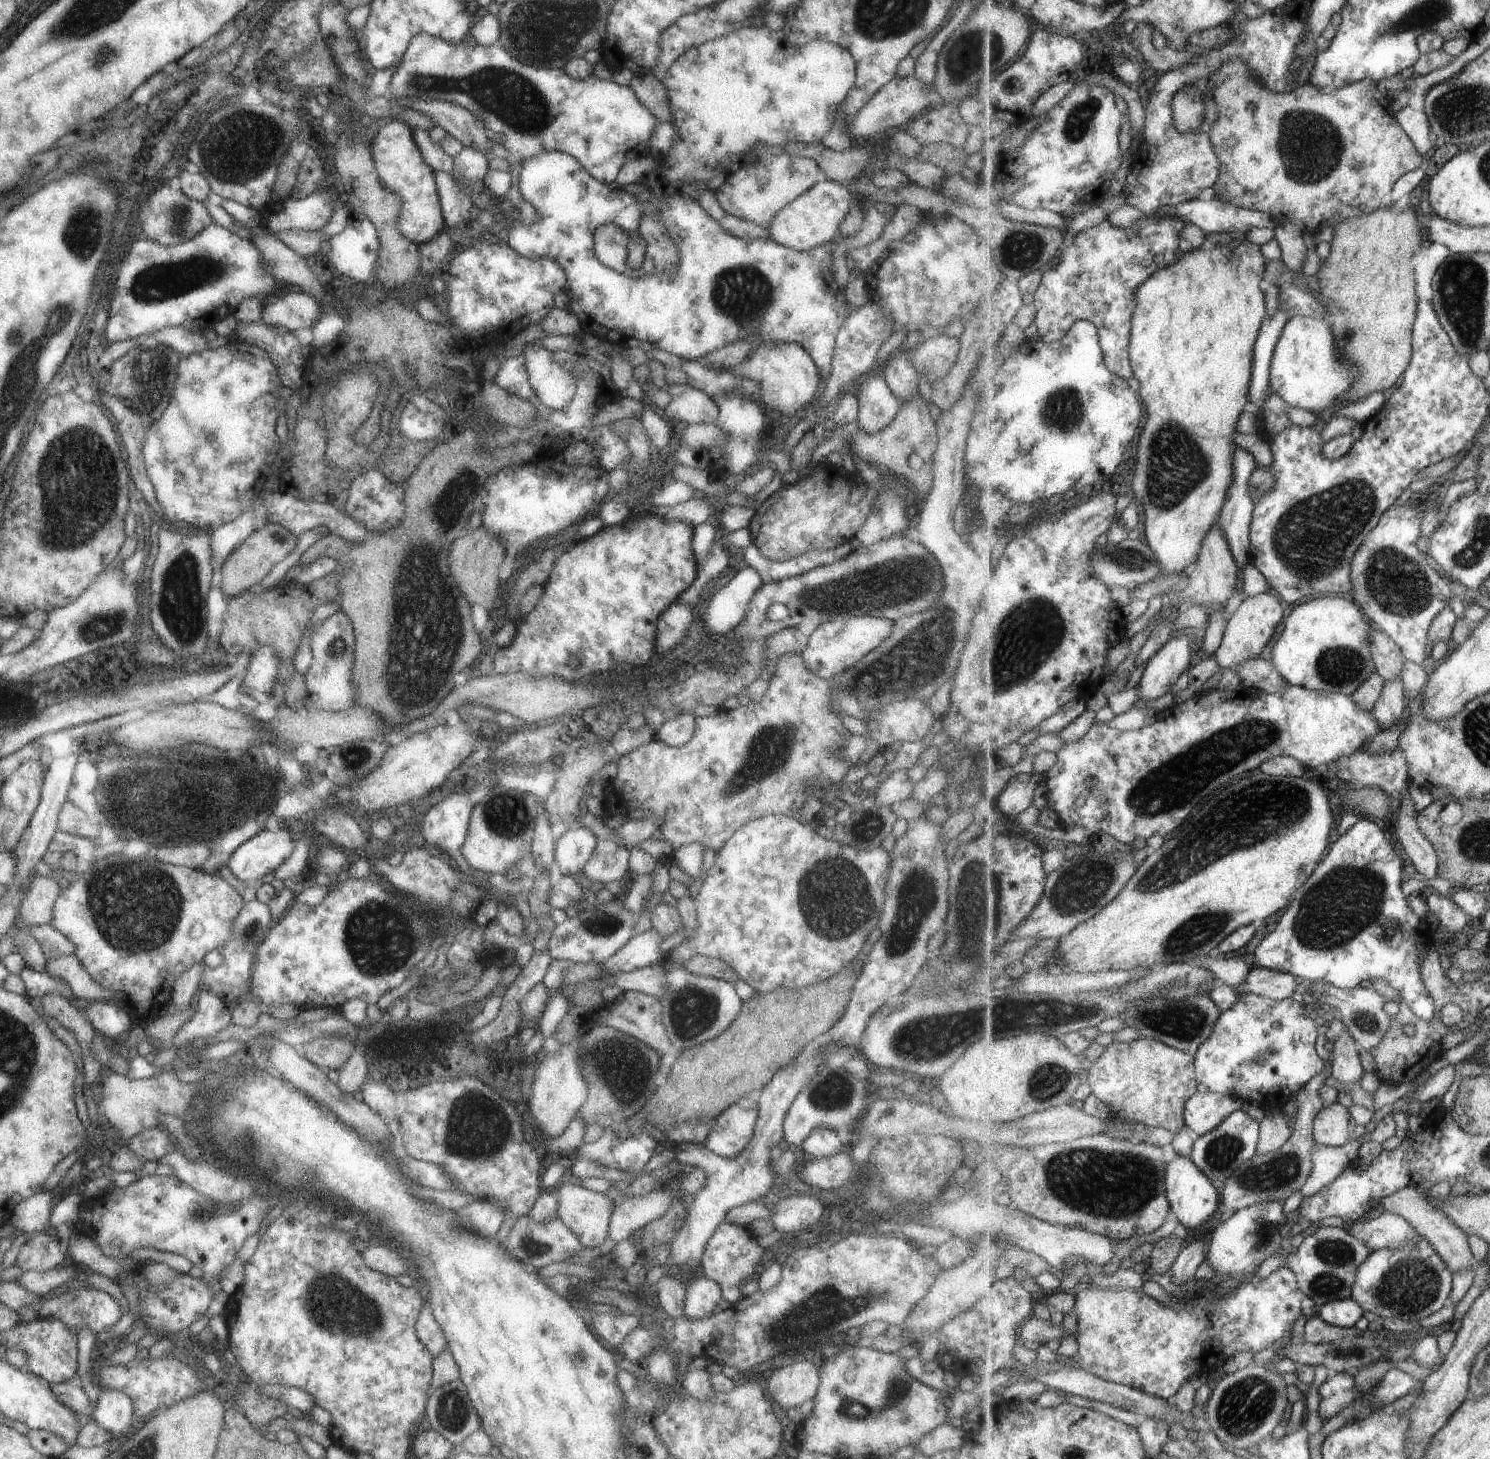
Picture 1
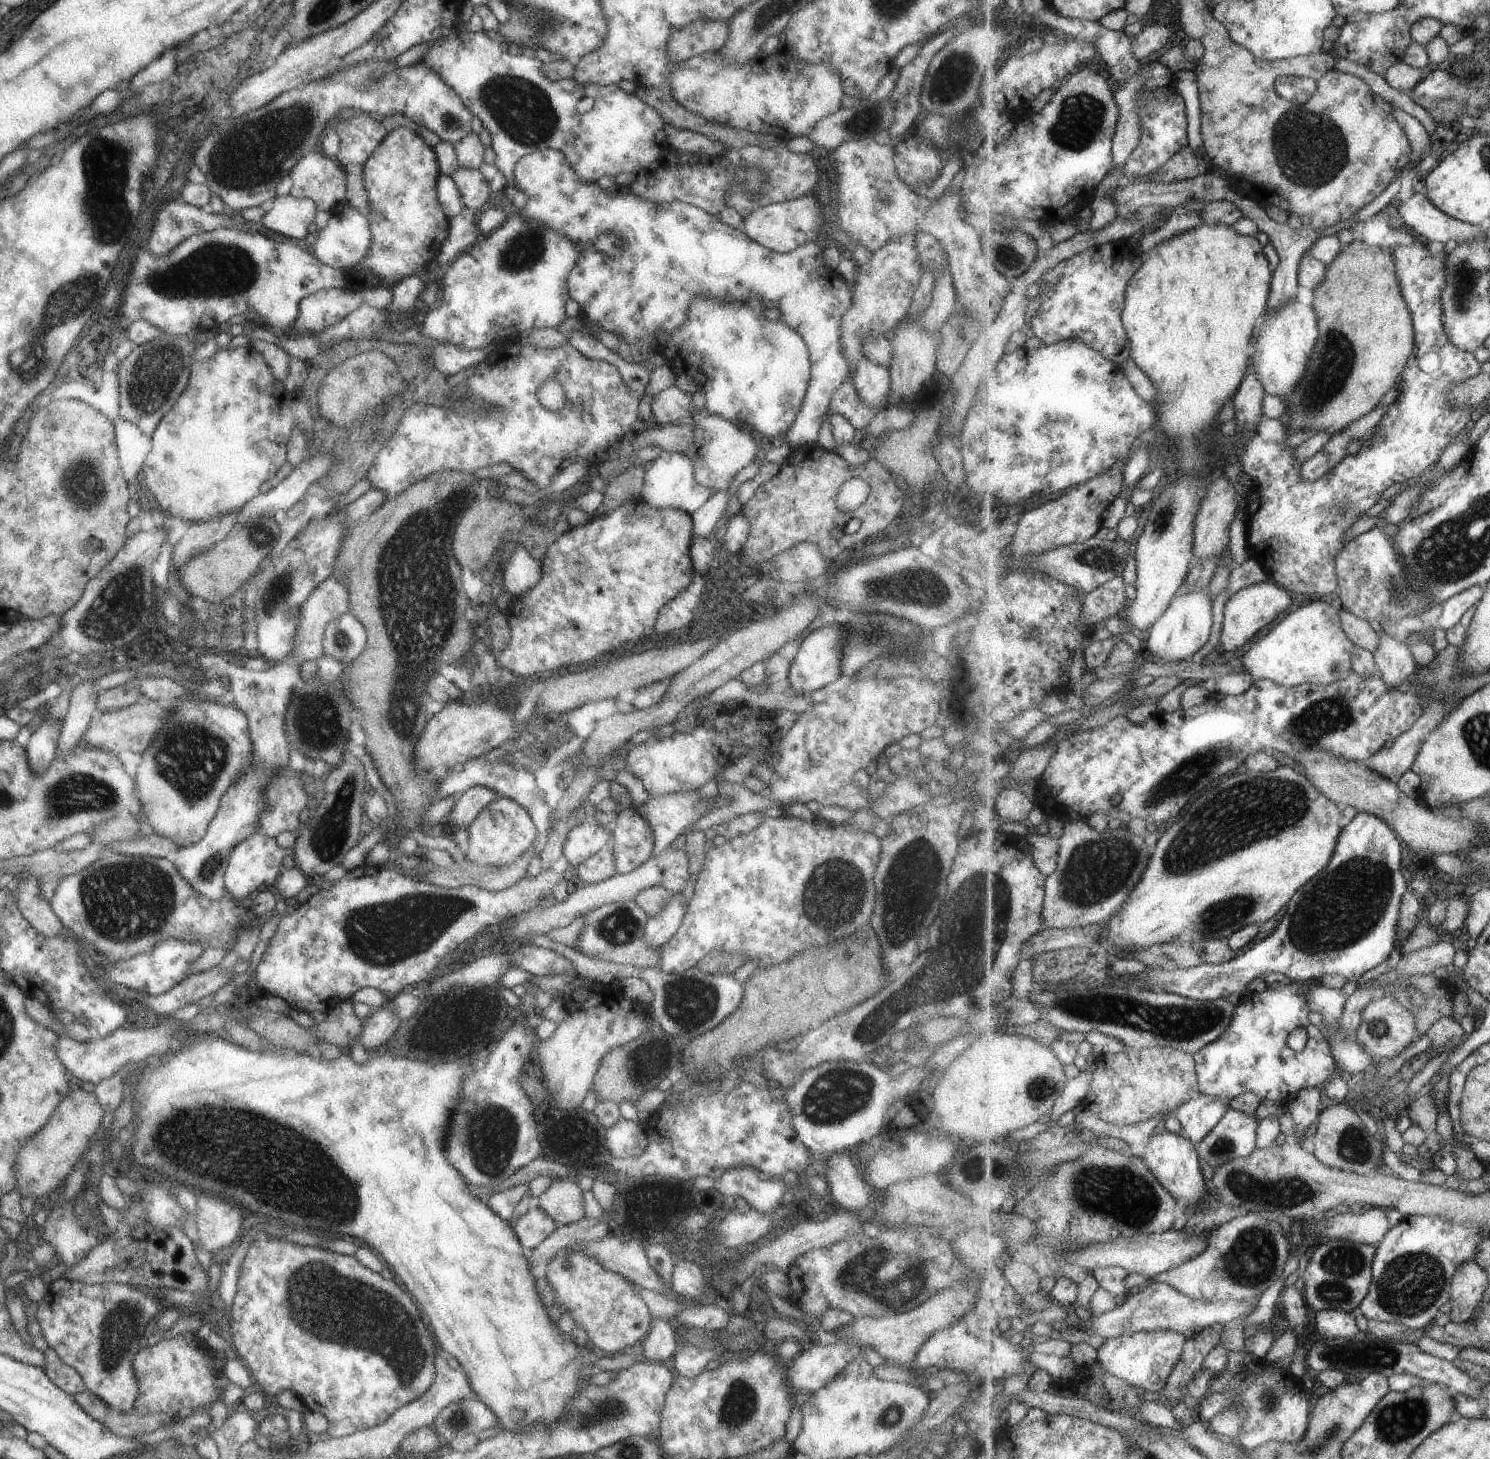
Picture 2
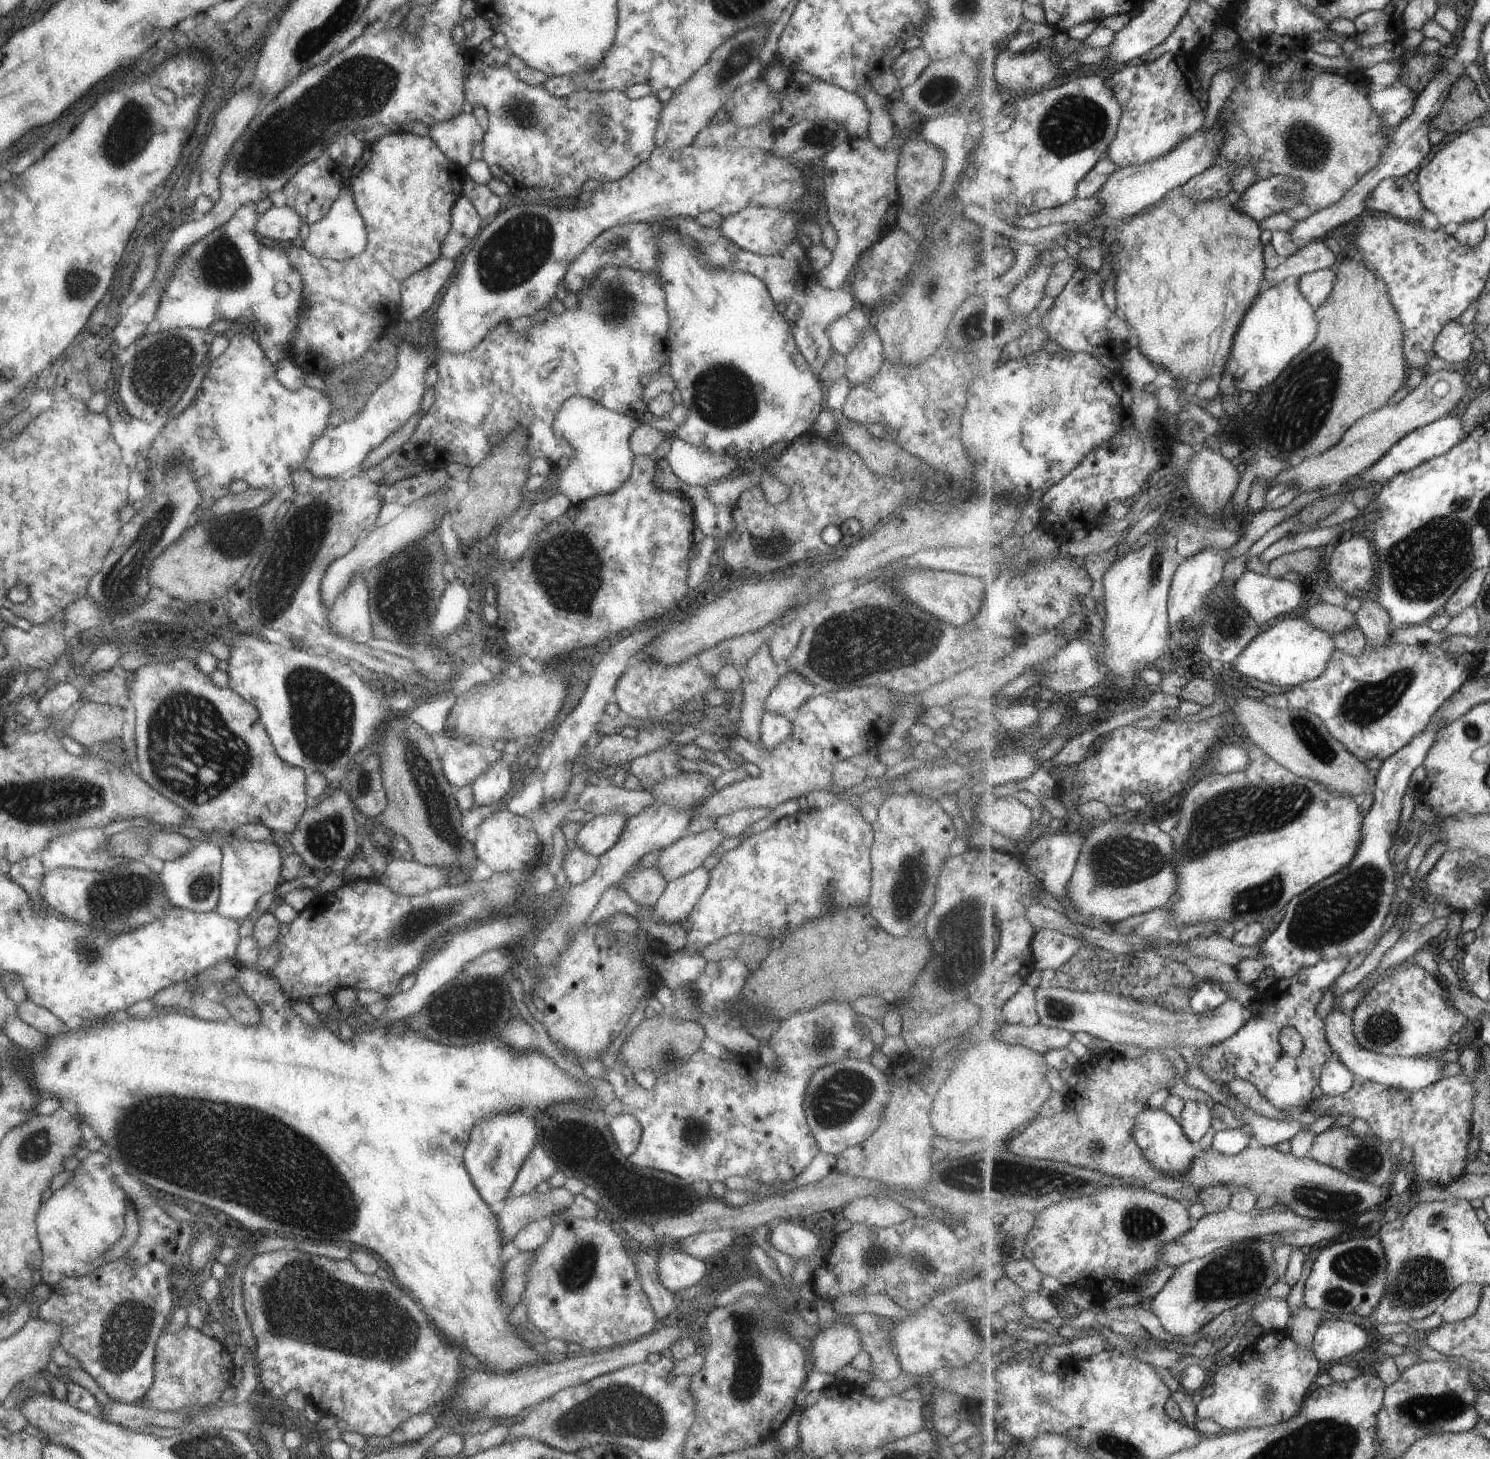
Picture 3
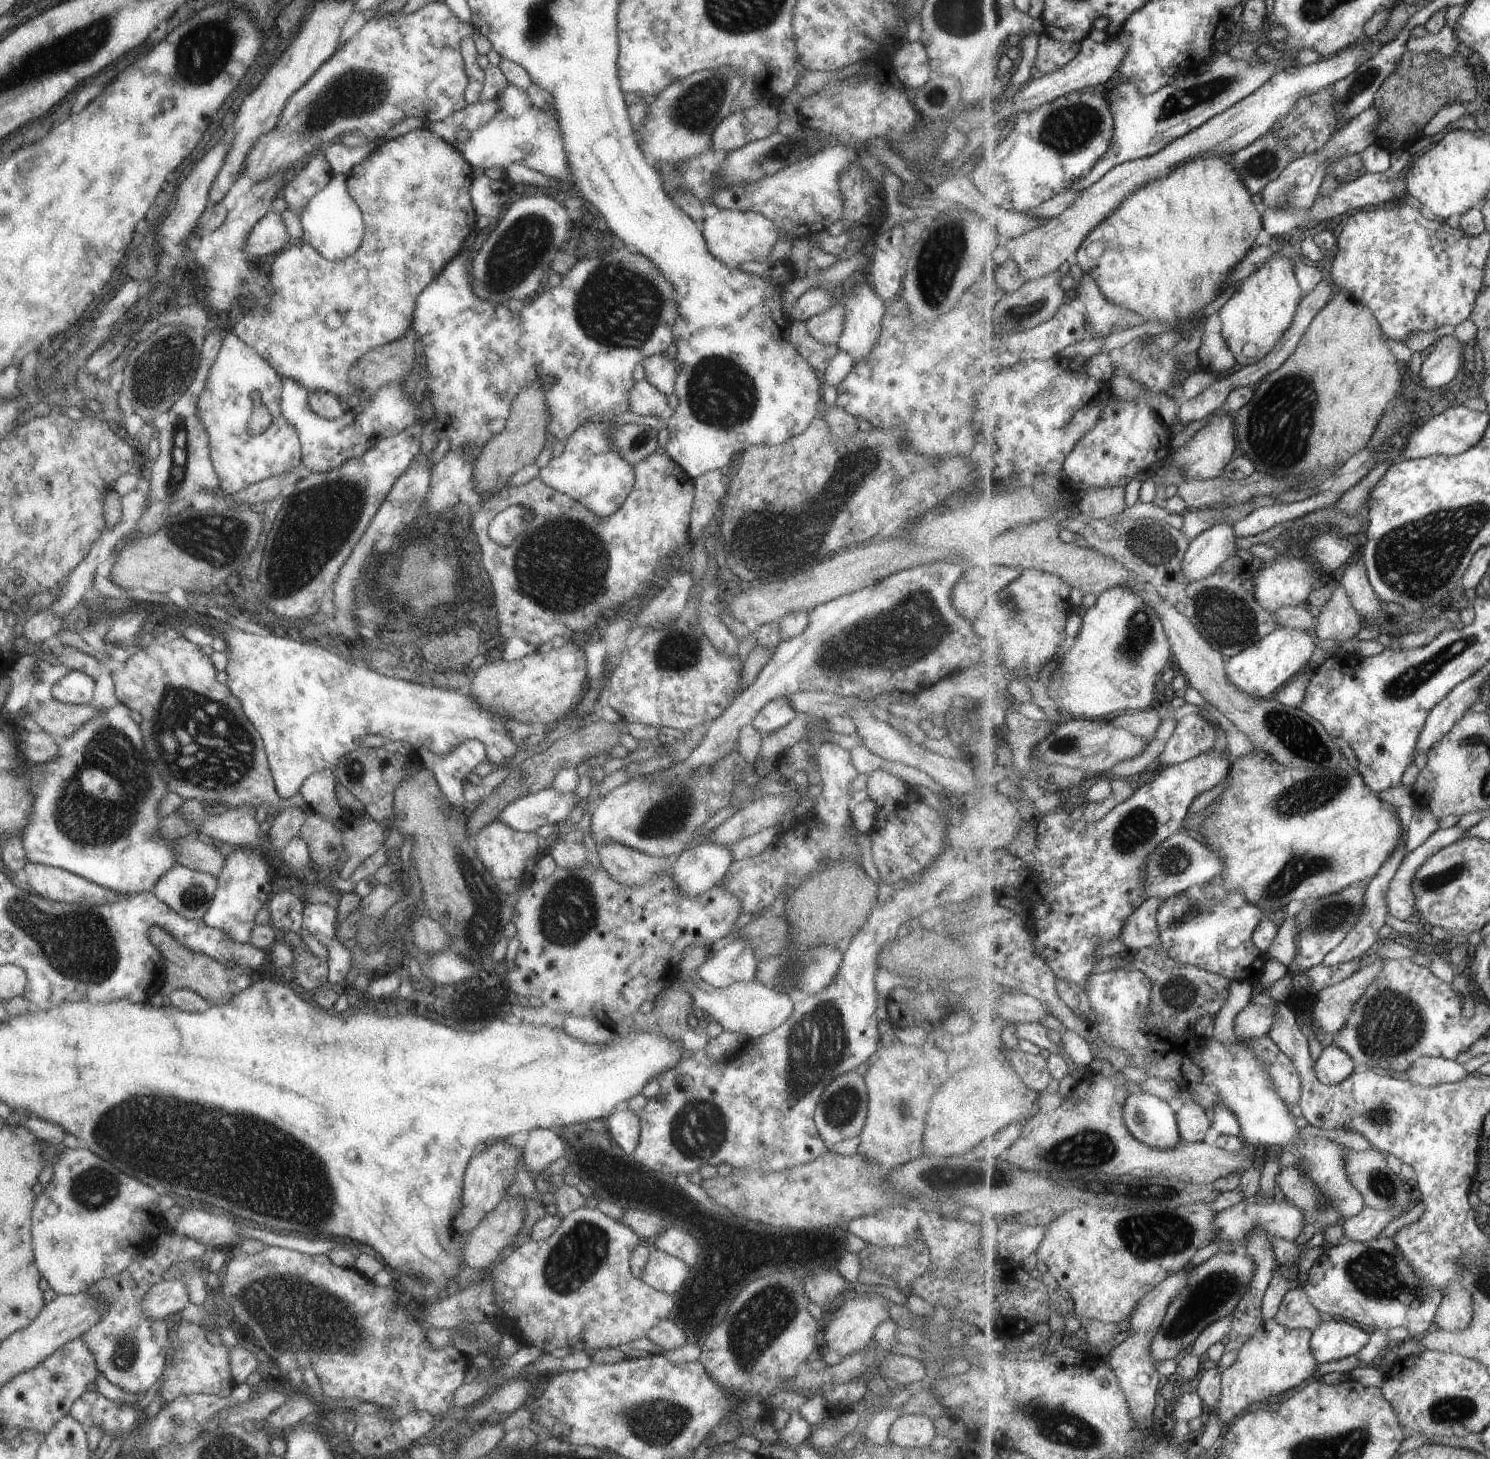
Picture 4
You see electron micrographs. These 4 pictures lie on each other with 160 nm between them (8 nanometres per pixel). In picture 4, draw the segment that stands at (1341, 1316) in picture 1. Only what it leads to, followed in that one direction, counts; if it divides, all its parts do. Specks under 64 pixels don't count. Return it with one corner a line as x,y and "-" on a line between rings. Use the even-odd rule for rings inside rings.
1327,1320
1312,1331
1312,1349
1319,1363
1357,1355
1370,1341
1370,1334
1357,1324

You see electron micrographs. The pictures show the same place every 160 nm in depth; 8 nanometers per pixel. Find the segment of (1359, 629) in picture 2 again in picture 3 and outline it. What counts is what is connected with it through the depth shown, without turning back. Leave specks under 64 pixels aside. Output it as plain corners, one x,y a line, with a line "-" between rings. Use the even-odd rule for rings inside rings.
1323,601
1310,608
1304,617
1309,619
1316,627
1326,630
1332,635
1344,633
1351,627
1358,626
1355,613
1352,614
1345,607
1331,605

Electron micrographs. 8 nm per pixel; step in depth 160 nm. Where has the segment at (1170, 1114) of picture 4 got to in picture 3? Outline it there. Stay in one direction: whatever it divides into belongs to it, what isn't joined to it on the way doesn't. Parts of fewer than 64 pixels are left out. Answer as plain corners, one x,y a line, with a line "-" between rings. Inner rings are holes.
1150,1106
1145,1109
1136,1118
1134,1134
1144,1157
1165,1175
1175,1177
1187,1173
1199,1152
1197,1145
1188,1137
1181,1123
1164,1109

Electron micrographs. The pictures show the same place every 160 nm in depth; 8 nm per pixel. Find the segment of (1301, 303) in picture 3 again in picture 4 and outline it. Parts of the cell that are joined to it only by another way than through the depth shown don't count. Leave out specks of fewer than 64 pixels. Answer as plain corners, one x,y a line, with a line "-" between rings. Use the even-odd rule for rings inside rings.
1277,248
1269,262
1243,280
1237,292
1218,311
1223,338
1242,367
1263,361
1275,348
1279,348
1282,339
1288,334
1288,330
1292,328
1296,320
1302,297
1303,291
1297,280
1292,259
1281,255

